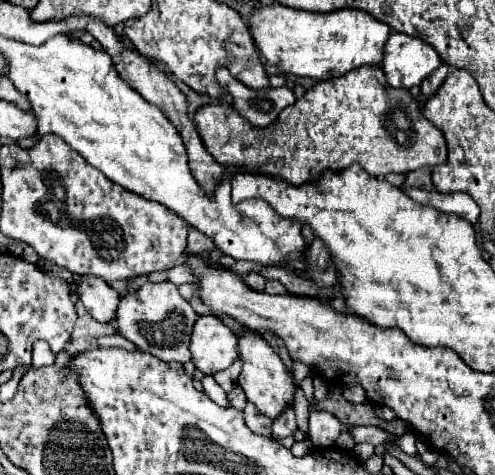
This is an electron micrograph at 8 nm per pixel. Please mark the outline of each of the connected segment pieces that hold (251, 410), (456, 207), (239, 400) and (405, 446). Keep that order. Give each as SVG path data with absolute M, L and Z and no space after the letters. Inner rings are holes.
M246 402L246 408L244 408L244 420L246 420L246 426L248 426L250 430L254 430L258 436L272 438L272 436L270 436L272 418L260 414L260 412L256 410L256 406L252 406L252 402Z
M408 186L404 188L404 194L408 194L412 200L420 202L420 204L426 204L426 206L432 206L440 212L446 212L446 214L456 214L464 220L468 220L470 224L476 224L478 222L478 206L476 202L472 202L472 198L468 194L442 194L442 192L426 192L422 188L414 188L414 186Z
M234 386L230 392L228 392L228 400L234 408L242 410L244 408L244 402L246 402L246 396L244 396L244 390L240 390L240 386Z
M407 433L396 438L396 443L400 449L410 456L418 456L416 449L416 437L413 433Z

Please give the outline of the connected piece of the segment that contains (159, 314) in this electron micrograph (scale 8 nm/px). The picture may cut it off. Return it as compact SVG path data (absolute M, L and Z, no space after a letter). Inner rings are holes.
M172 282L144 284L138 292L126 294L124 298L120 298L120 306L116 312L120 334L130 342L134 342L138 350L148 352L164 362L180 362L180 364L186 364L192 360L188 346L190 346L190 334L196 320L198 320L198 314L178 294L178 286Z

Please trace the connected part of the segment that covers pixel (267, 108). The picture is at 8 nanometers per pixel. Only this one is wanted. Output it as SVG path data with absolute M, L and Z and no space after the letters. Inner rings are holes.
M228 68L218 70L218 82L234 96L234 108L256 128L264 128L278 120L278 114L296 102L290 88L260 88L252 90L240 80L232 78Z

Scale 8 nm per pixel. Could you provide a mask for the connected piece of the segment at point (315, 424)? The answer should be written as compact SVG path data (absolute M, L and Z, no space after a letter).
M312 410L310 412L310 424L308 424L308 440L316 448L330 448L334 446L336 438L342 432L340 420L326 412L326 410Z

